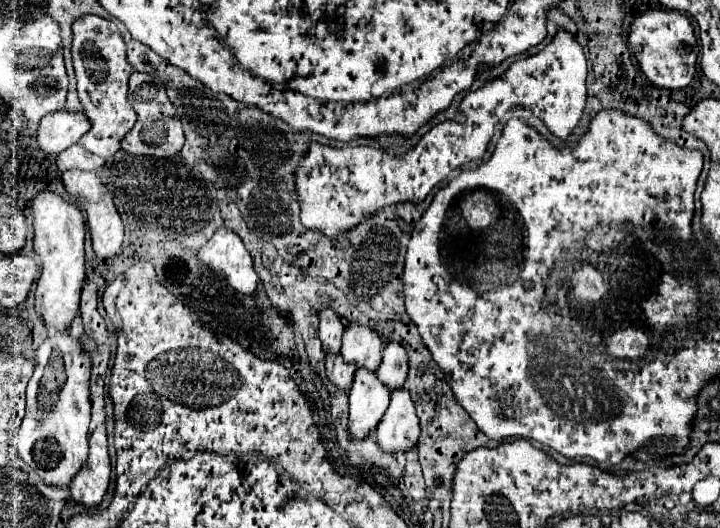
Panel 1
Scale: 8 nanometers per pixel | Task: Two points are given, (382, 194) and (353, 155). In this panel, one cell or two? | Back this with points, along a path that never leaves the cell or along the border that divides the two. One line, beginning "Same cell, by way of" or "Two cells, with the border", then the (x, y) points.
Same cell, by way of (364, 174)

